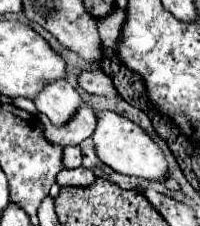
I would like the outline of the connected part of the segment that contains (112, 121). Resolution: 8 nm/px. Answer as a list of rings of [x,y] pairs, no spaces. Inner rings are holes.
[[[96,110],[94,114],[98,122],[96,122],[92,140],[96,144],[96,154],[104,164],[108,164],[112,170],[126,174],[126,176],[140,176],[140,178],[158,180],[158,182],[164,180],[164,176],[168,174],[166,158],[162,150],[158,148],[158,144],[138,124],[110,110]]]

